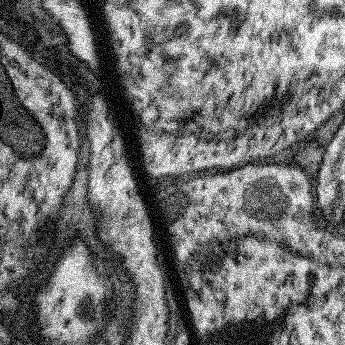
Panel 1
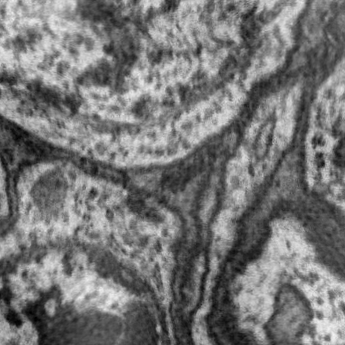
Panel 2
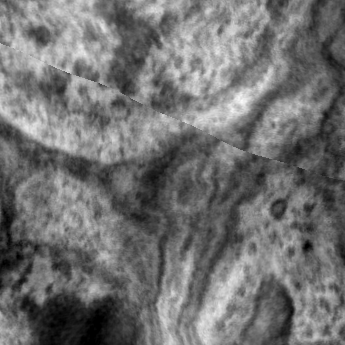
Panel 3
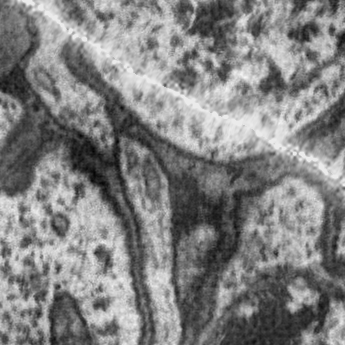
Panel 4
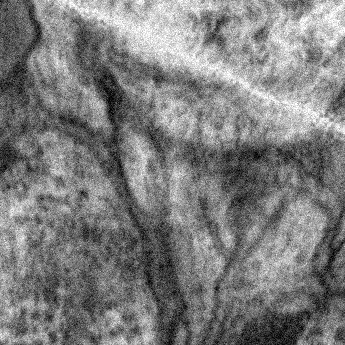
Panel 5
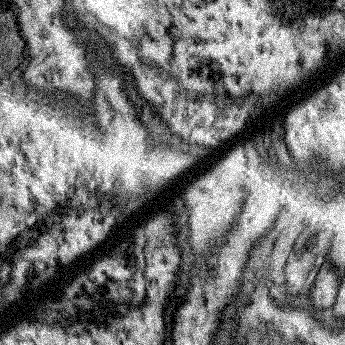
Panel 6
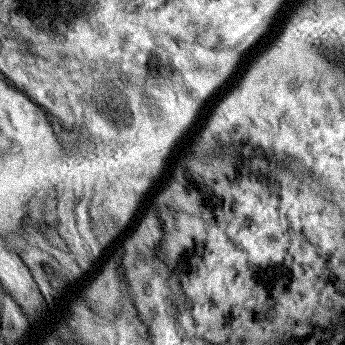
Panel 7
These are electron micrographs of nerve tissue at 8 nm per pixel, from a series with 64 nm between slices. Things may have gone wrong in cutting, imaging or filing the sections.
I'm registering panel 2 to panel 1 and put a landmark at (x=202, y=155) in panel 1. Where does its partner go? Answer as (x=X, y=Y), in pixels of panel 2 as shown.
(x=117, y=152)

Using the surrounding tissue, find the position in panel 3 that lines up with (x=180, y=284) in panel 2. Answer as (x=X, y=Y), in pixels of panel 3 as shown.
(x=166, y=281)

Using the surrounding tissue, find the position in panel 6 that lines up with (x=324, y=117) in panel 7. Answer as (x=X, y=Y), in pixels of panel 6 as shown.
(x=8, y=142)

